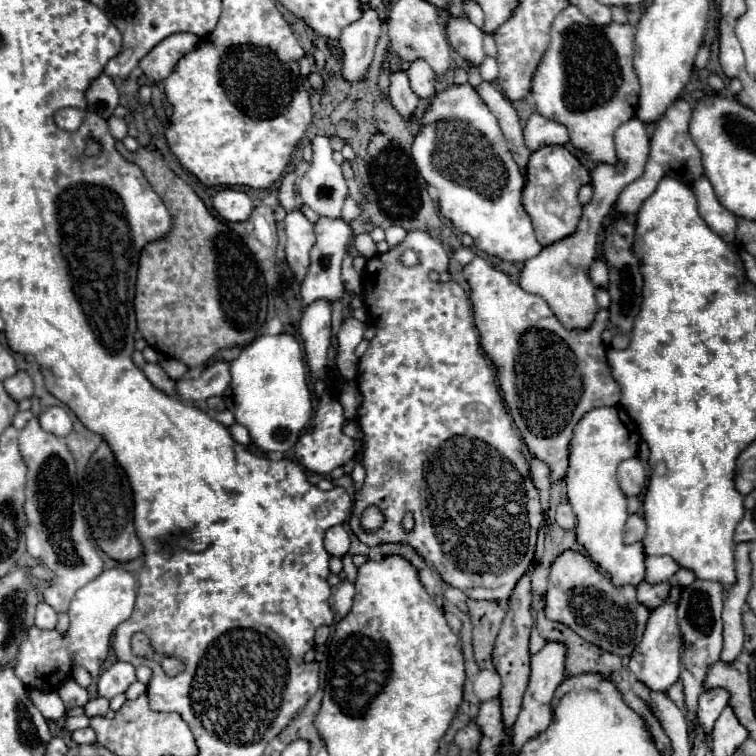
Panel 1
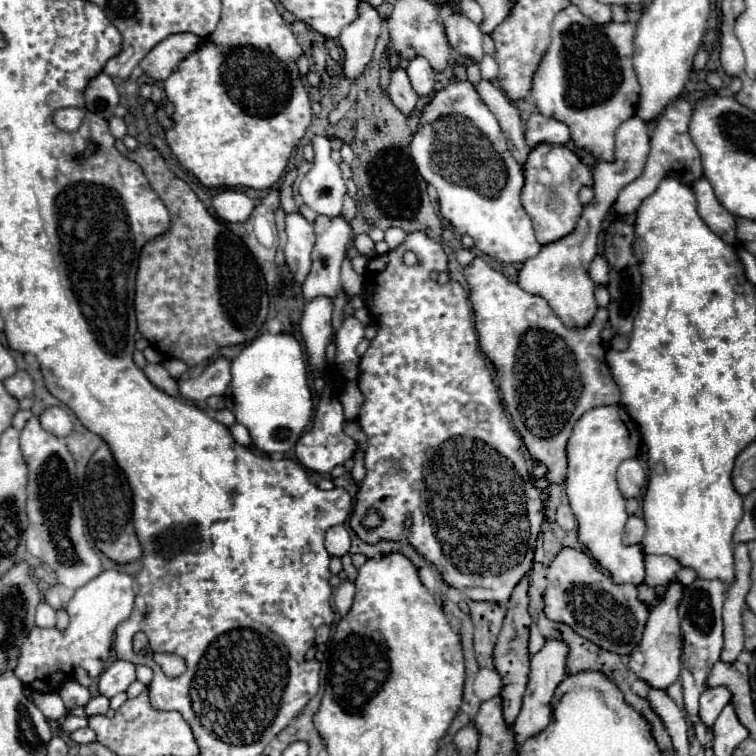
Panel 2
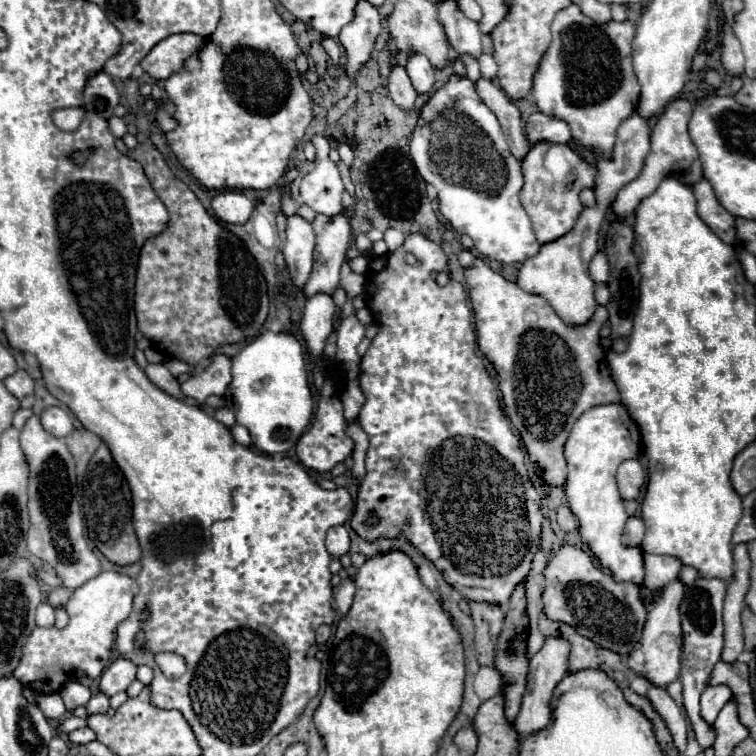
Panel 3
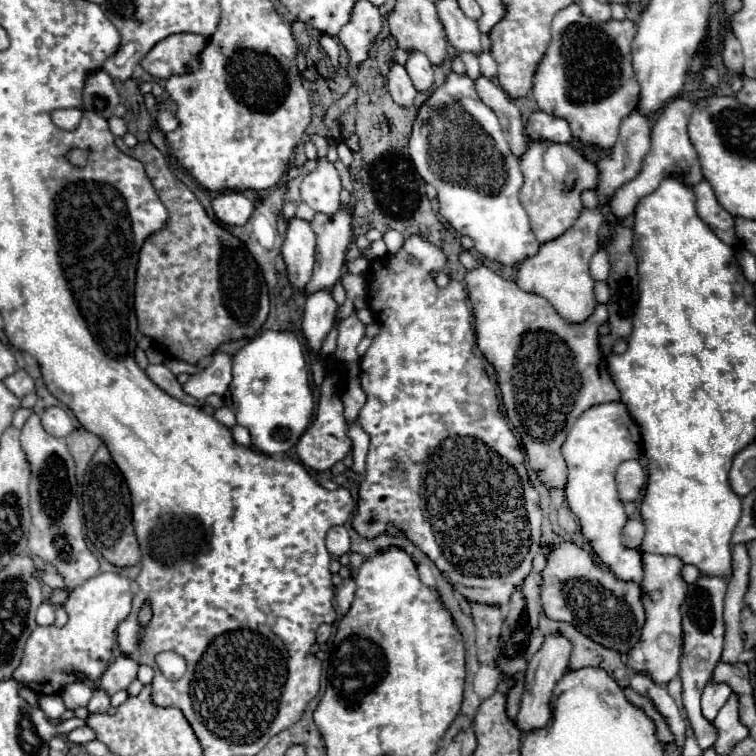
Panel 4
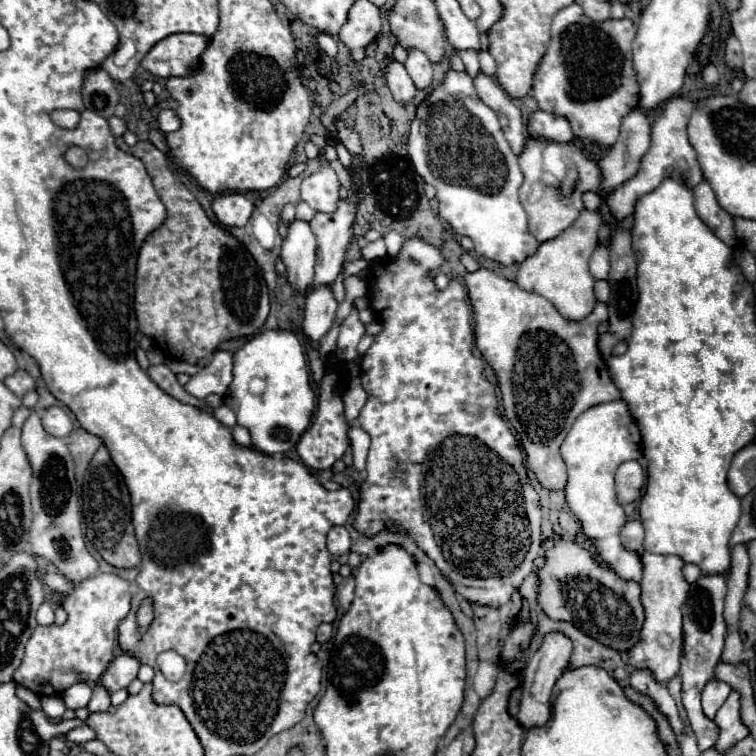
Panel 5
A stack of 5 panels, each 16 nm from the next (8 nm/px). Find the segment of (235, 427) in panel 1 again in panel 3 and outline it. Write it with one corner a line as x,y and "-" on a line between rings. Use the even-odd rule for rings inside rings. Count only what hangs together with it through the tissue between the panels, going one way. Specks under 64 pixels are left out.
234,424
234,426
230,428
230,432
232,432
232,436
234,436
234,440
236,440
238,444
242,444
242,446
250,446
250,434
248,434
248,430
246,430
244,426

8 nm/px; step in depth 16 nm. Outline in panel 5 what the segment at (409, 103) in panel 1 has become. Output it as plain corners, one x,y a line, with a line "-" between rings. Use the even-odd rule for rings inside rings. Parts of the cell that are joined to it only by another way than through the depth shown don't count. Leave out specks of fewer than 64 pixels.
386,56
384,58
384,66
386,66
386,82
394,94
394,98
398,102
408,102
414,98
414,92
416,92
416,86
412,82
412,78
408,76
404,64
400,64
398,60
394,60
392,56

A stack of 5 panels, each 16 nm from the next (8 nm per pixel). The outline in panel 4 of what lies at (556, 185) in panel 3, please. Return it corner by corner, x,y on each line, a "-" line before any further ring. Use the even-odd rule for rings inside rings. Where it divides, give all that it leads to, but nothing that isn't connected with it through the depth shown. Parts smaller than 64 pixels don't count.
538,140
538,144
528,142
528,148
524,156
520,158
520,166
524,172
524,186
522,186
522,206
530,218
530,228
536,236
536,240
548,242
566,232
582,212
582,200
580,194
584,190
598,190
598,166
590,162
578,148
572,144
552,144
546,140
-
540,152
540,158
538,158
-
574,168
578,172
576,186
570,194
564,192
564,178
566,172

